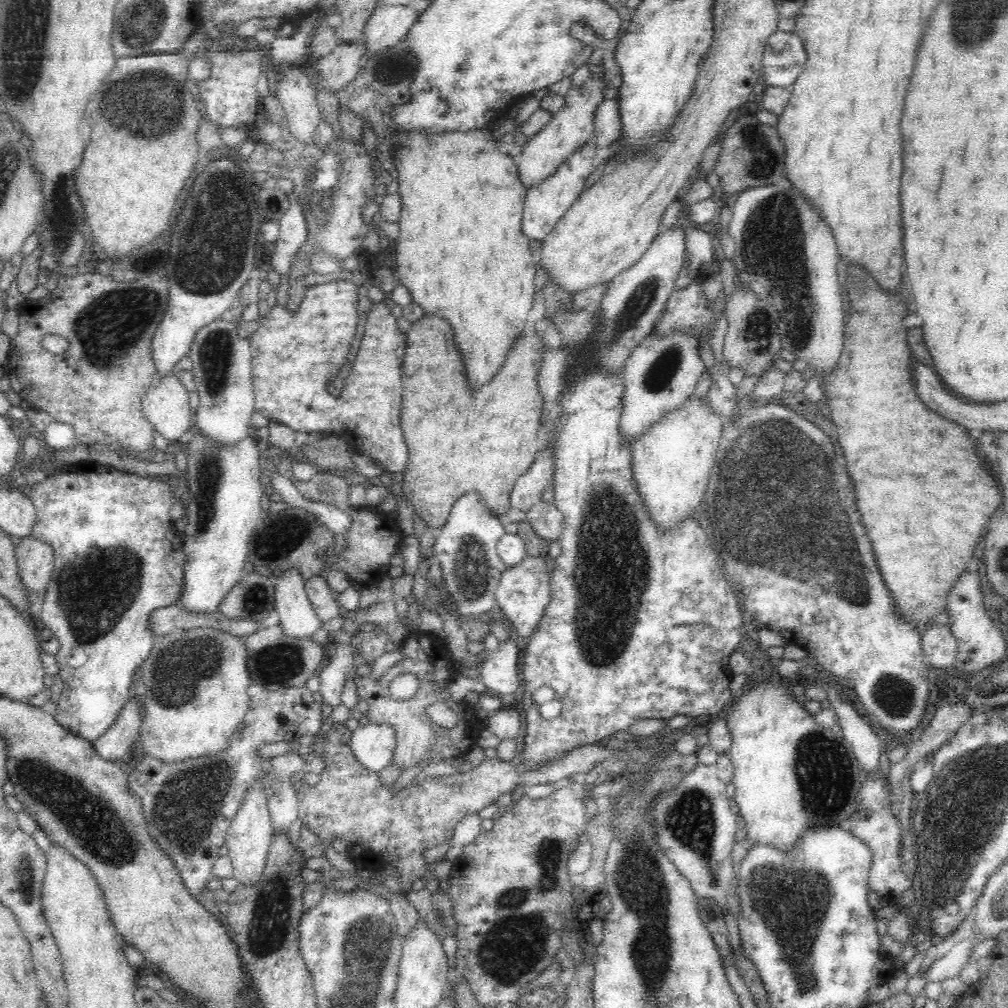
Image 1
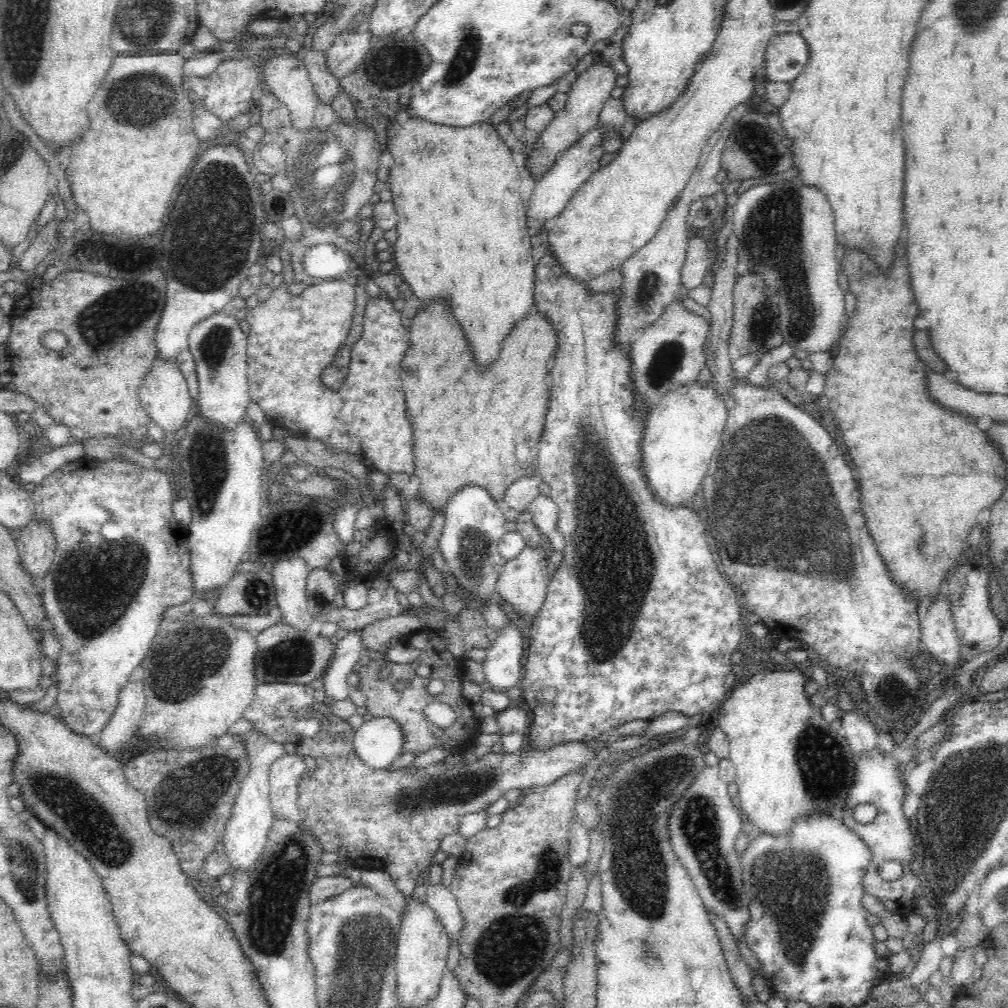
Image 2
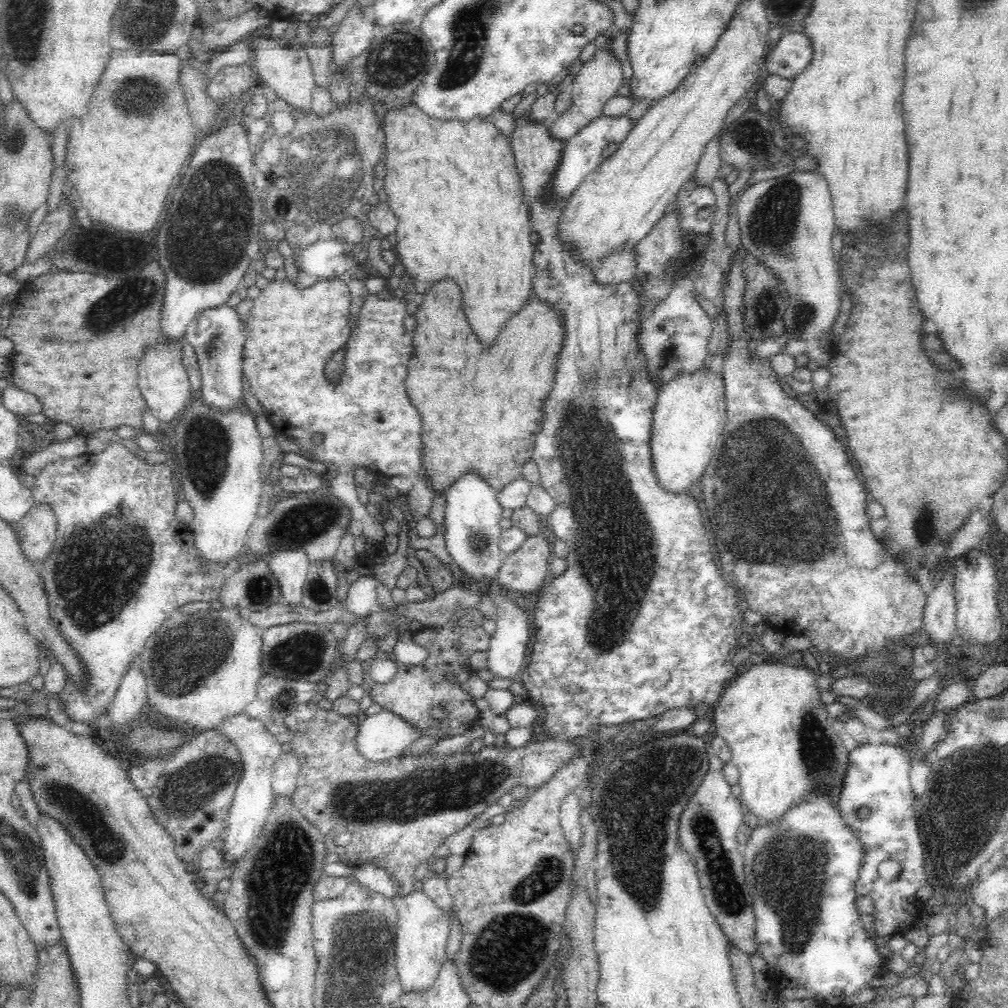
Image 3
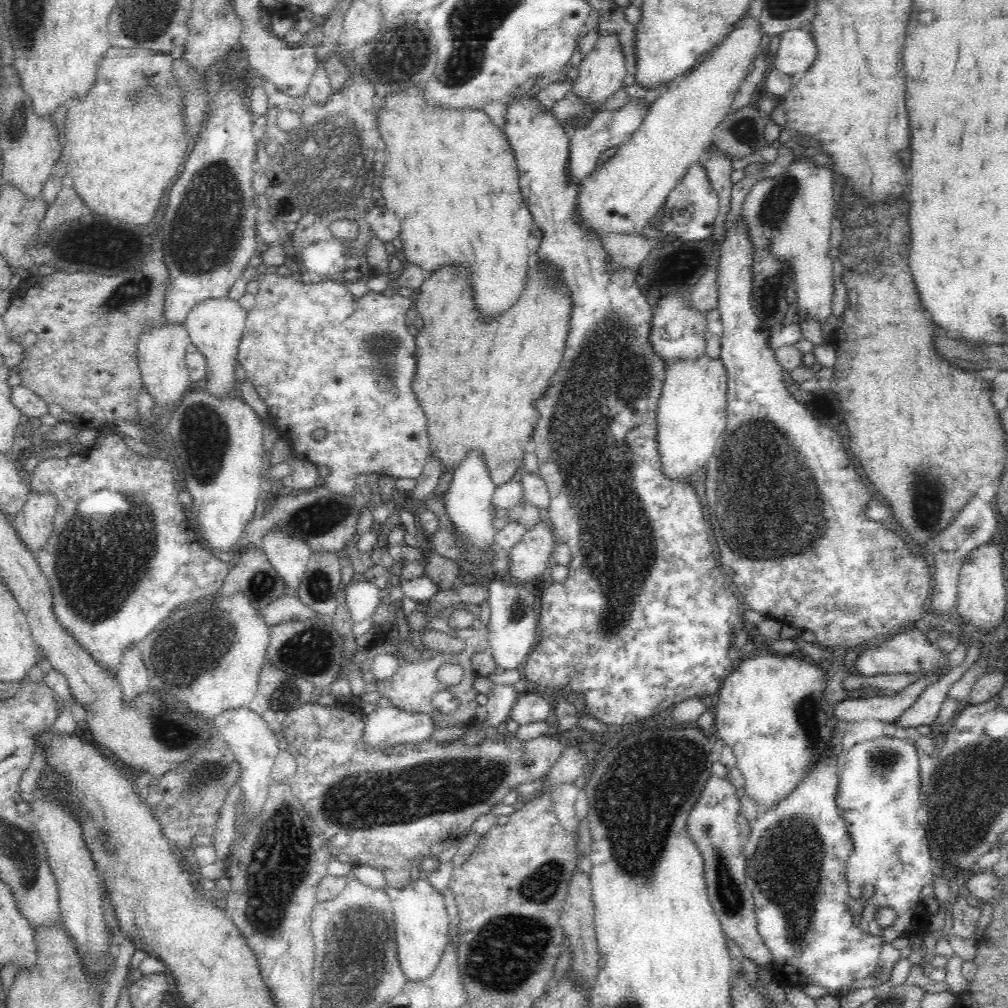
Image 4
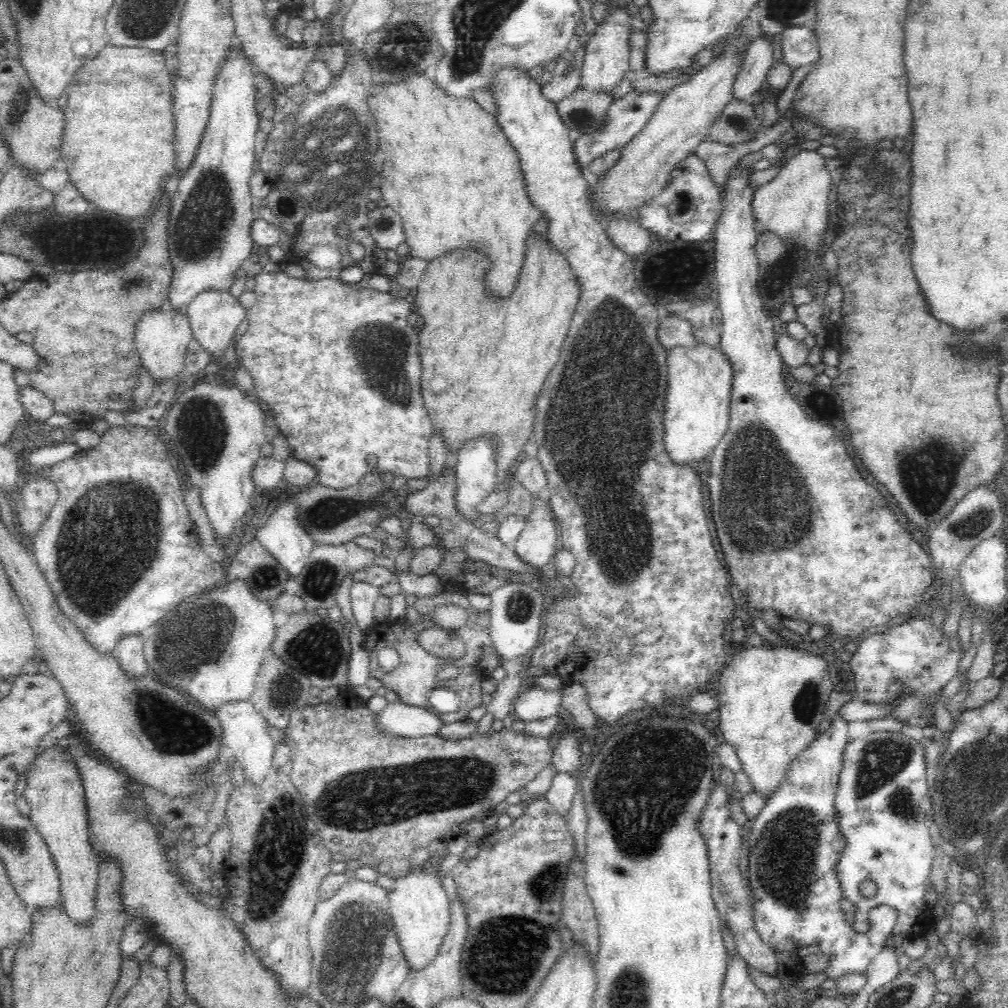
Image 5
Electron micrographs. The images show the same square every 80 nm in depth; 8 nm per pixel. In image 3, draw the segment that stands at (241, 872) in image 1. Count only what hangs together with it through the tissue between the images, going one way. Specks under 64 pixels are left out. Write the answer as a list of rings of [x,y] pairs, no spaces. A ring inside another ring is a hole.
[[[246,712],[237,715],[224,721],[218,731],[236,745],[243,762],[243,773],[237,784],[229,816],[225,822],[225,833],[221,839],[224,844],[222,853],[227,864],[232,864],[246,856],[261,835],[268,811],[275,802],[271,792],[272,766],[283,753],[282,744],[268,730],[265,730],[262,722],[251,718]]]

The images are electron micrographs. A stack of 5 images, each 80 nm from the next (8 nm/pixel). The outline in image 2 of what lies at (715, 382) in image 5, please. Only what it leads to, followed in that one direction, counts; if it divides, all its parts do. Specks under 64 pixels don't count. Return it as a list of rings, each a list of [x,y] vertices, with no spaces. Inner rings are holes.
[[[697,381],[685,387],[678,387],[667,392],[647,414],[647,420],[640,438],[641,464],[640,471],[648,483],[648,489],[660,503],[668,507],[694,505],[692,500],[704,477],[709,471],[712,458],[722,438],[722,431],[727,420],[727,404],[716,395],[714,383],[702,386]]]

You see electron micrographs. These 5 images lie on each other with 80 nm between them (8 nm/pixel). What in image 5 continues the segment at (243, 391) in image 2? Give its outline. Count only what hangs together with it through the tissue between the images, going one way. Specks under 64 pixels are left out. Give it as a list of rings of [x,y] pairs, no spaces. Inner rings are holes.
[[[204,291],[190,302],[185,314],[192,329],[192,338],[210,353],[213,362],[218,363],[225,358],[228,348],[234,345],[236,330],[247,319],[247,310],[229,291]]]

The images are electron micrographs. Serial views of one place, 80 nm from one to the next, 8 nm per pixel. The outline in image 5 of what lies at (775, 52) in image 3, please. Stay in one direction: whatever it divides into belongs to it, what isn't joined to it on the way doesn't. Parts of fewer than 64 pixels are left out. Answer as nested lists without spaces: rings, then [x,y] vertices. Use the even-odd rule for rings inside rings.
[[[801,26],[785,28],[782,32],[781,52],[782,63],[788,65],[790,69],[810,68],[819,56],[818,39],[814,32]]]

